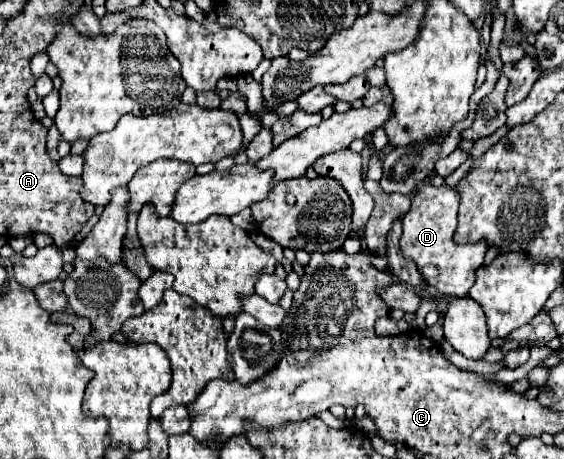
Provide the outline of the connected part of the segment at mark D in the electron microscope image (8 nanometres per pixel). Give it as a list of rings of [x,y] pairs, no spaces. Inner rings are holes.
[[[431,183],[421,185],[411,199],[411,209],[403,217],[403,235],[401,249],[403,255],[411,257],[423,279],[439,289],[445,295],[465,297],[475,283],[475,271],[483,265],[487,245],[483,241],[475,245],[455,243],[453,235],[457,229],[457,209],[459,209],[459,191],[457,187],[435,187]]]

